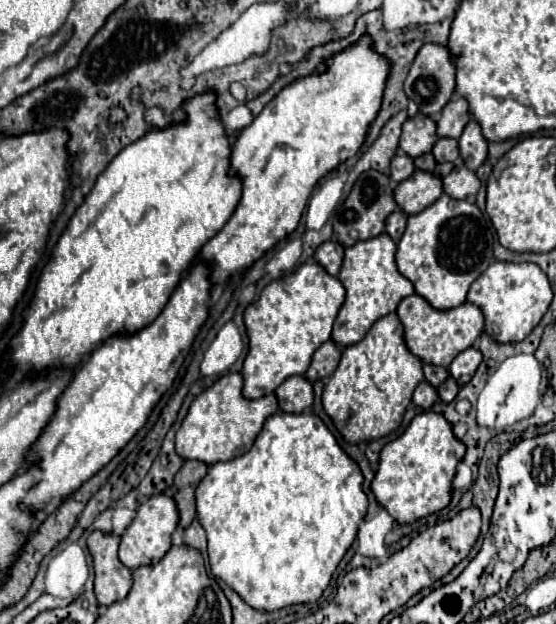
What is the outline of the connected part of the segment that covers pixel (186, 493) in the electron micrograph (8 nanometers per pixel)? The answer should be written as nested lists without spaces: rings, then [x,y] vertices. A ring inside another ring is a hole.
[[[185,461],[179,473],[175,475],[171,497],[179,511],[179,527],[187,529],[195,519],[195,489],[197,483],[205,477],[207,465],[201,461]]]

